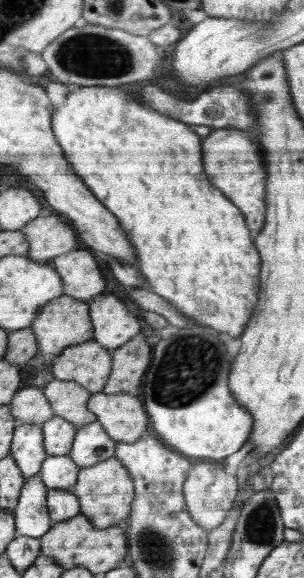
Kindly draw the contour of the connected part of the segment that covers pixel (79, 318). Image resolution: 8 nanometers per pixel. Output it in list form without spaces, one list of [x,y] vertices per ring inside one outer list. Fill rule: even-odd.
[[[61,295],[60,298],[52,299],[48,305],[41,310],[35,322],[30,328],[35,333],[38,353],[41,354],[45,364],[52,365],[55,358],[69,346],[79,345],[93,339],[95,334],[94,324],[91,319],[91,307],[87,300],[77,300],[77,298]]]

